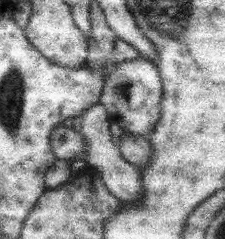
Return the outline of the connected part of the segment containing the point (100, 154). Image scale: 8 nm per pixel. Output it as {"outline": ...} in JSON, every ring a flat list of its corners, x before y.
{"outline":[[103,104,92,105,83,112,80,133,84,137,85,142,87,142,85,161,88,166,97,170,103,188,108,189,122,202,135,203,143,193,141,171,135,164,124,160,119,147,112,140,113,136,109,129,110,121,111,118]]}

